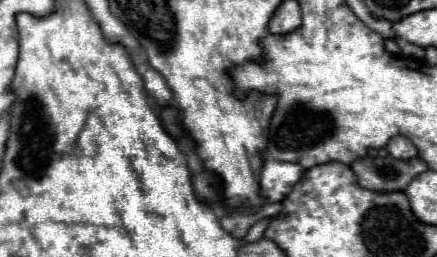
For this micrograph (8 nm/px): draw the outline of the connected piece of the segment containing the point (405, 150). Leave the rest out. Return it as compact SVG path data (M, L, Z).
M395 137L395 139L391 139L391 143L387 143L387 151L389 151L389 155L393 157L393 159L403 159L403 161L407 161L407 159L413 159L413 157L417 157L417 149L415 149L415 145L407 139L407 137Z

